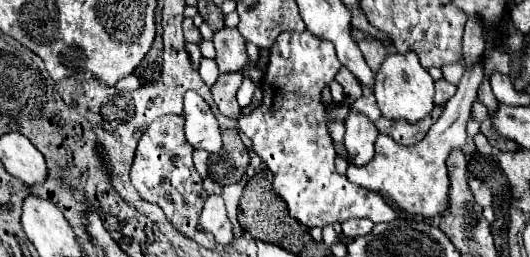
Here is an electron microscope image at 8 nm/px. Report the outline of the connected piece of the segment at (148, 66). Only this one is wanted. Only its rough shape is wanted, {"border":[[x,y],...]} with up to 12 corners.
{"border":[[147,53],[133,73],[139,83],[159,79],[163,59]]}

